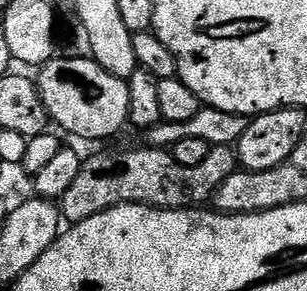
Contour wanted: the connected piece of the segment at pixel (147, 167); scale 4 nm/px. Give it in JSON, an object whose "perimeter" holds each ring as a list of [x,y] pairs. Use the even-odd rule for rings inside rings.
{"perimeter":[[[219,146],[195,167],[181,167],[171,157],[170,151],[161,148],[144,147],[144,152],[123,152],[120,156],[111,156],[108,160],[91,160],[82,165],[69,190],[61,198],[61,216],[68,225],[85,222],[85,218],[93,218],[93,214],[101,214],[119,204],[141,204],[150,208],[181,209],[193,203],[207,201],[219,187],[224,176],[233,168],[233,156],[226,147]]]}

